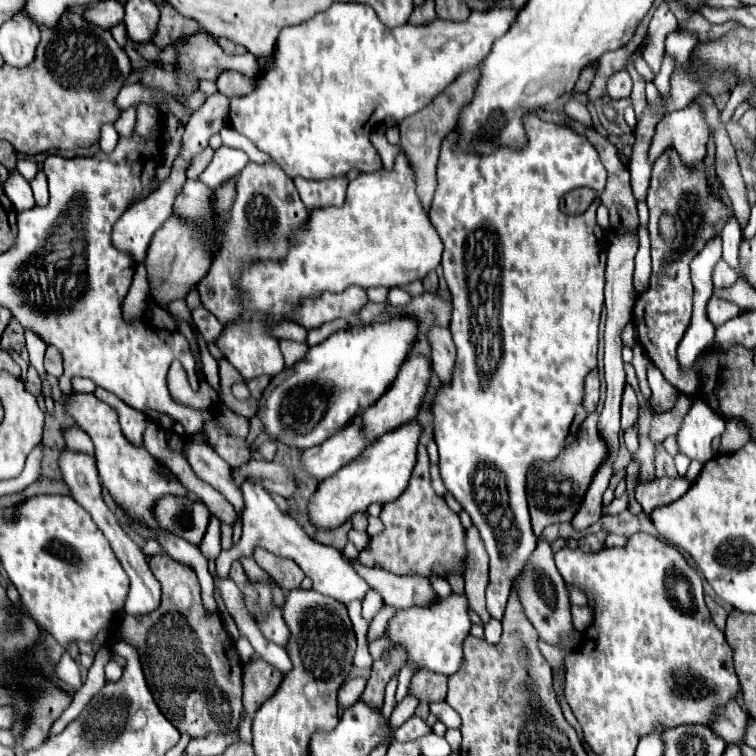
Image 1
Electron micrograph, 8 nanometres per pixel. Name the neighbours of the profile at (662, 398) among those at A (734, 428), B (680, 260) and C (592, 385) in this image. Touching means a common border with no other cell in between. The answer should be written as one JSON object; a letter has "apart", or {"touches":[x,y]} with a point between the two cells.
{"A":"apart","B":{"touches":[665,377]},"C":"apart"}

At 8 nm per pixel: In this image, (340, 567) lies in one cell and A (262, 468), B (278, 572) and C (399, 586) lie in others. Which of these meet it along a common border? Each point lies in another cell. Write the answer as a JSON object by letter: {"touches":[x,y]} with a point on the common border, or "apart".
{"A":{"touches":[256,483]},"B":{"touches":[280,556]},"C":{"touches":[360,575]}}

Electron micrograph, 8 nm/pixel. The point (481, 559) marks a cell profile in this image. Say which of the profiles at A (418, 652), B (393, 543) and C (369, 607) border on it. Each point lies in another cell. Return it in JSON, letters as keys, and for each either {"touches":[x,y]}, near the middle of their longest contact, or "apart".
{"A":{"touches":[467,600]},"B":{"touches":[467,552]},"C":"apart"}

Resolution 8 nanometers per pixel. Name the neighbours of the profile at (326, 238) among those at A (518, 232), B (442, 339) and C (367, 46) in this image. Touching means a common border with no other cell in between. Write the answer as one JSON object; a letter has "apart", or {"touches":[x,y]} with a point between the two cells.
{"A":{"touches":[438,235]},"B":"apart","C":{"touches":[371,171]}}

